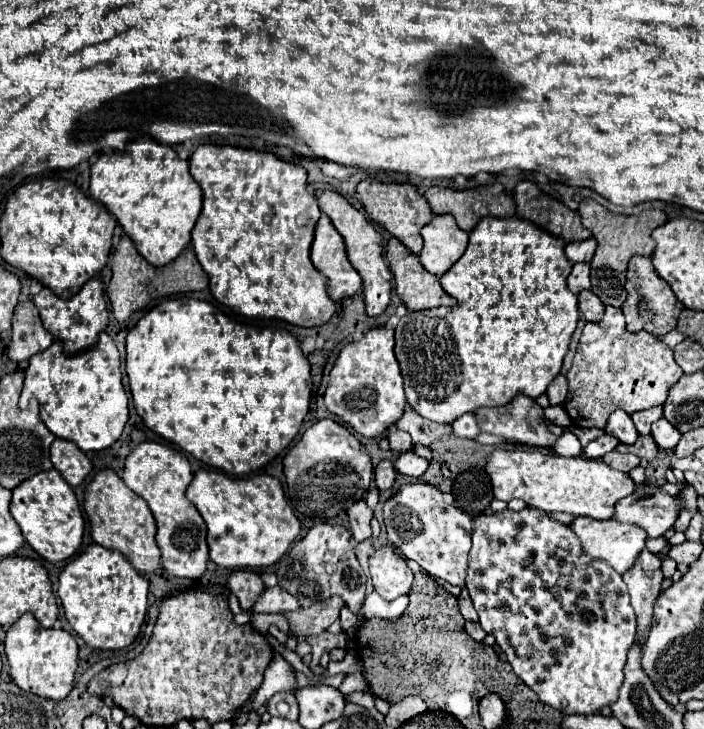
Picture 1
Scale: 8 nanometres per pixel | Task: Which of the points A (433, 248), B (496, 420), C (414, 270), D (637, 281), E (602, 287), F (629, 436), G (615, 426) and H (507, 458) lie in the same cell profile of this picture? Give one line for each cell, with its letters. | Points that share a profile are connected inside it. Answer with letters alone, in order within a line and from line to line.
A
B
C
D
E
F G
H

